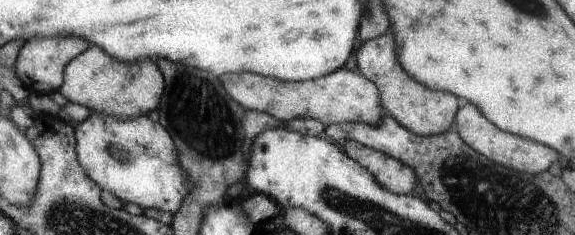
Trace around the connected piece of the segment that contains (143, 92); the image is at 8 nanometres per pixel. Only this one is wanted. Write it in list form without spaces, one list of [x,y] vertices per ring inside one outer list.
[[[92,44],[65,66],[63,83],[57,91],[68,102],[126,120],[146,115],[146,111],[157,107],[164,90],[165,79],[150,59],[122,62]]]

